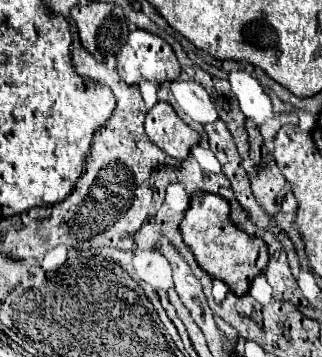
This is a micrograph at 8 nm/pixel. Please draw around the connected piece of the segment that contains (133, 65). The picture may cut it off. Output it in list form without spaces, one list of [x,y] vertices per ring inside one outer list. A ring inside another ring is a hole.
[[[144,30],[130,32],[128,44],[120,50],[116,68],[126,84],[138,84],[140,80],[164,84],[180,76],[174,50],[162,38]]]

